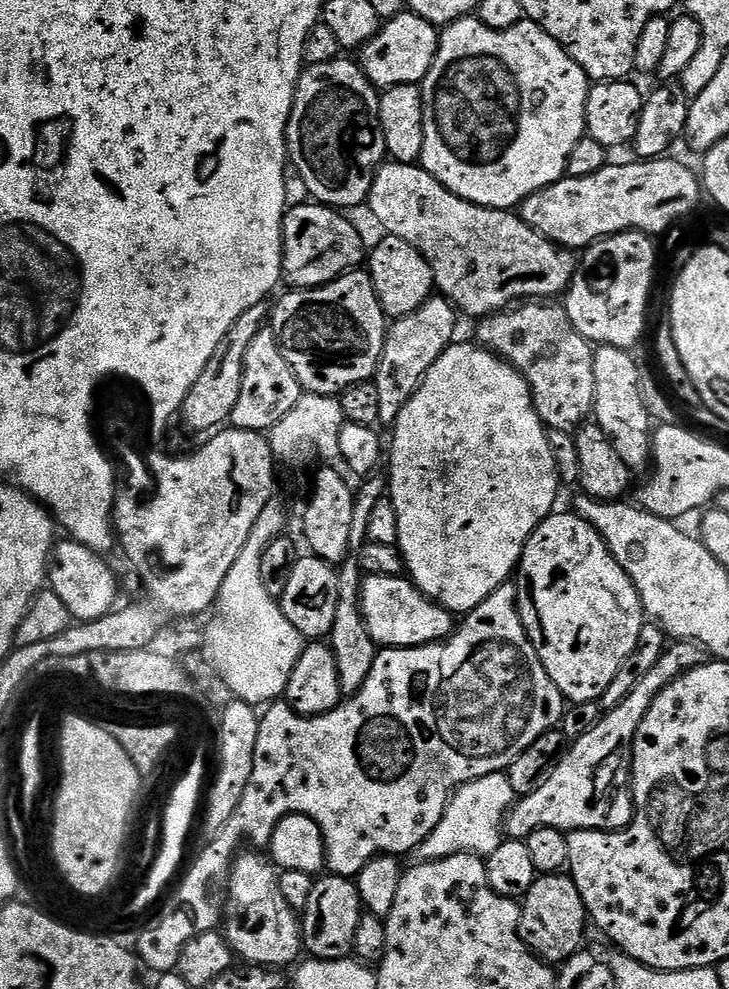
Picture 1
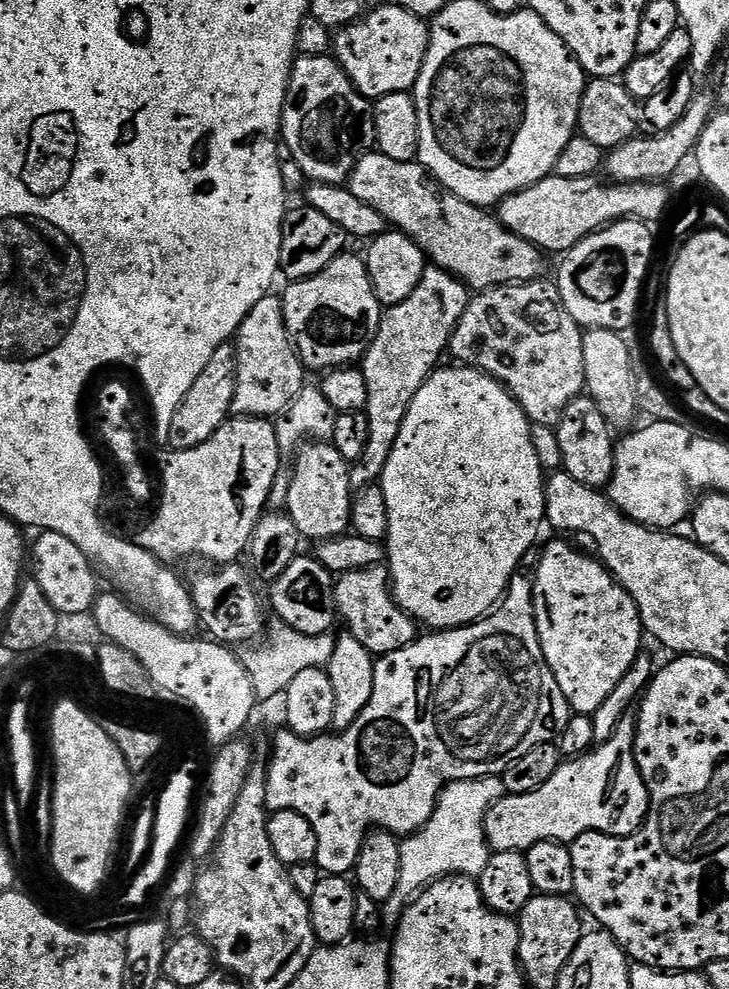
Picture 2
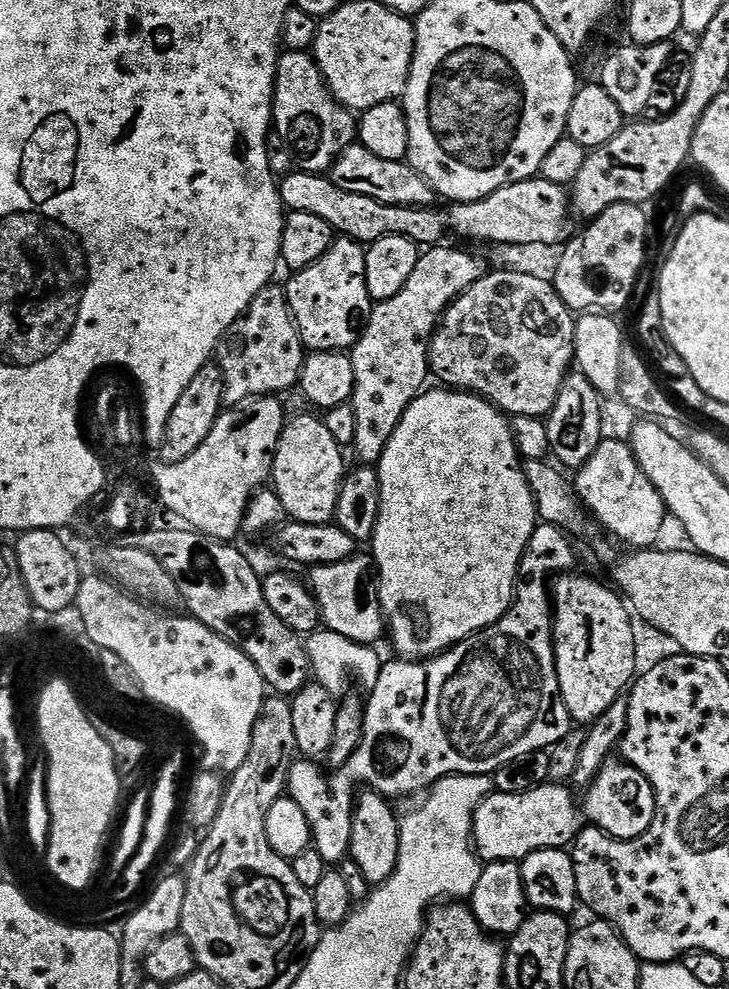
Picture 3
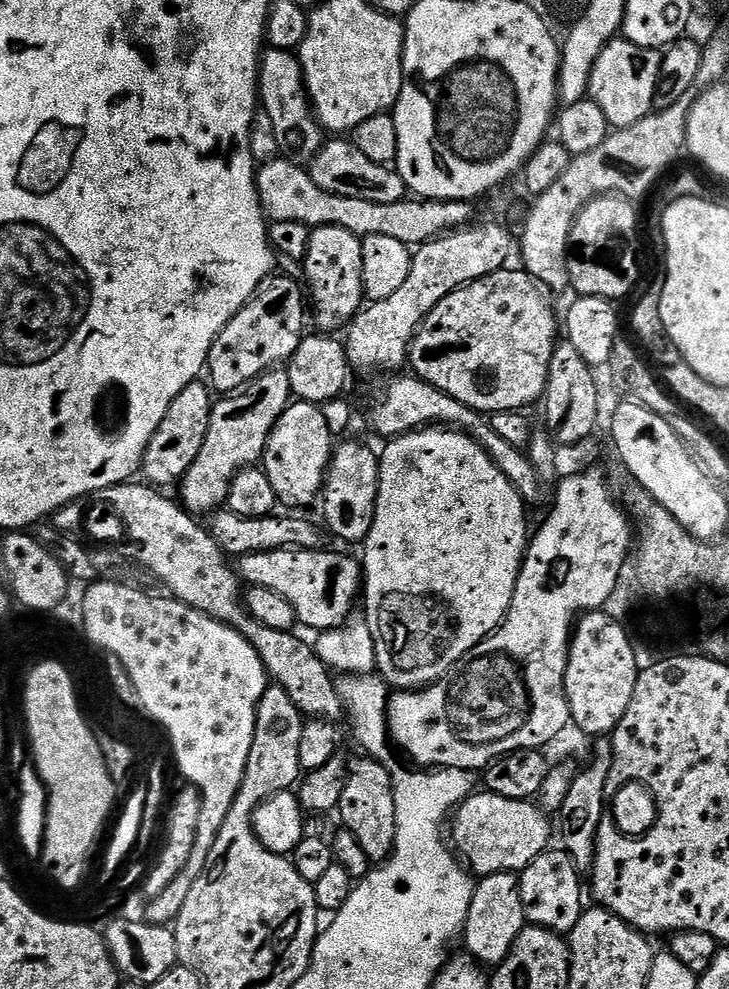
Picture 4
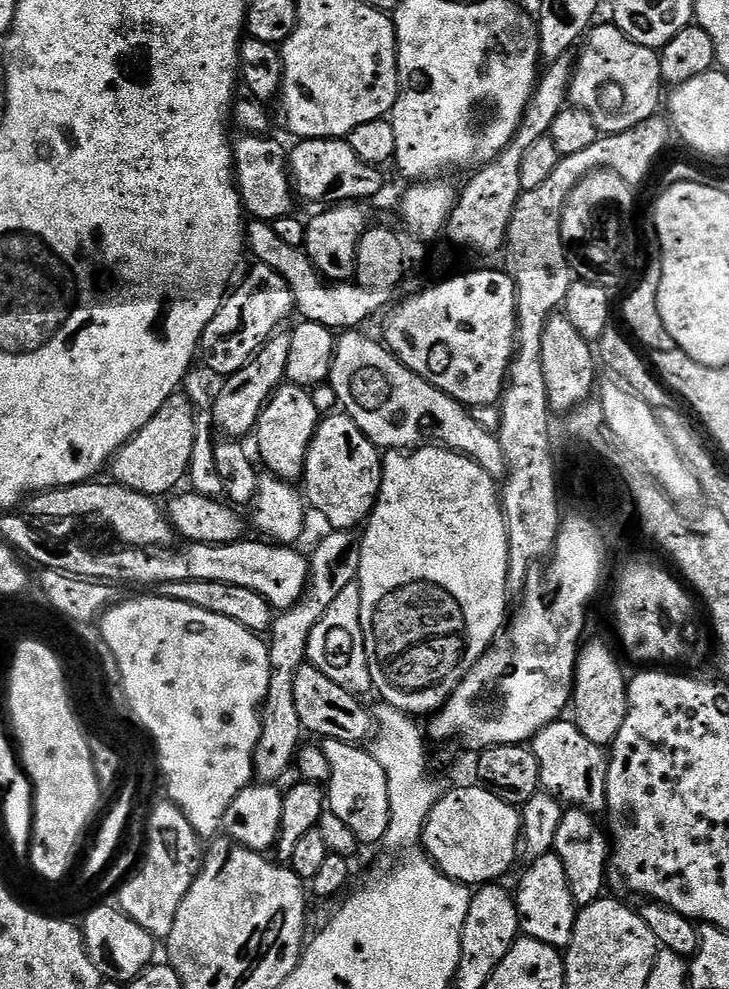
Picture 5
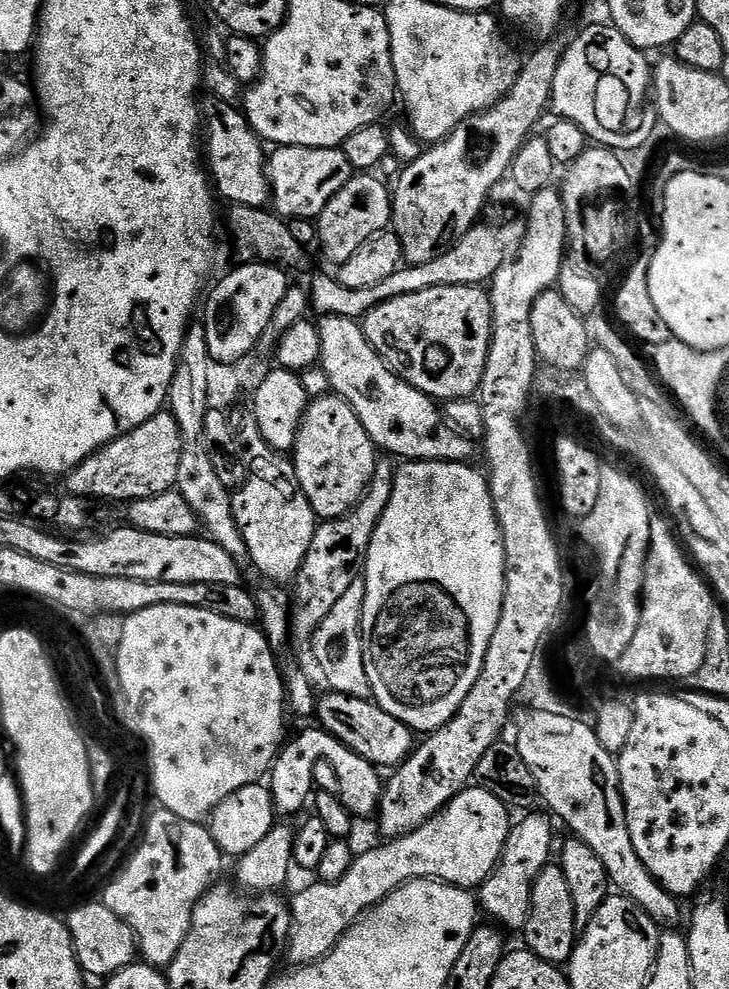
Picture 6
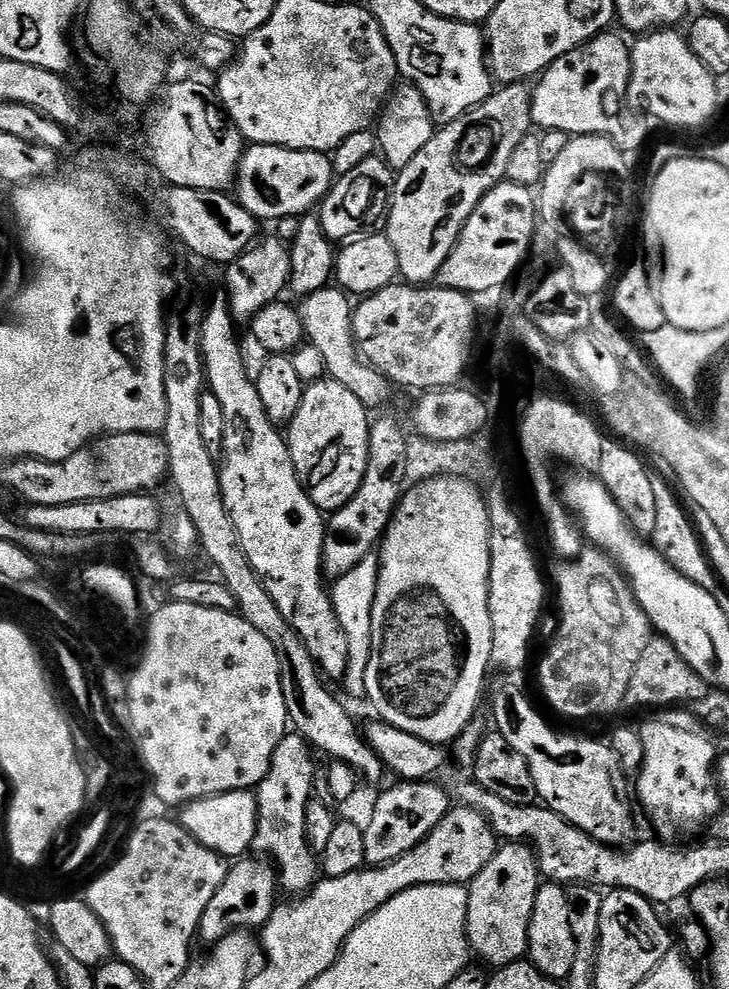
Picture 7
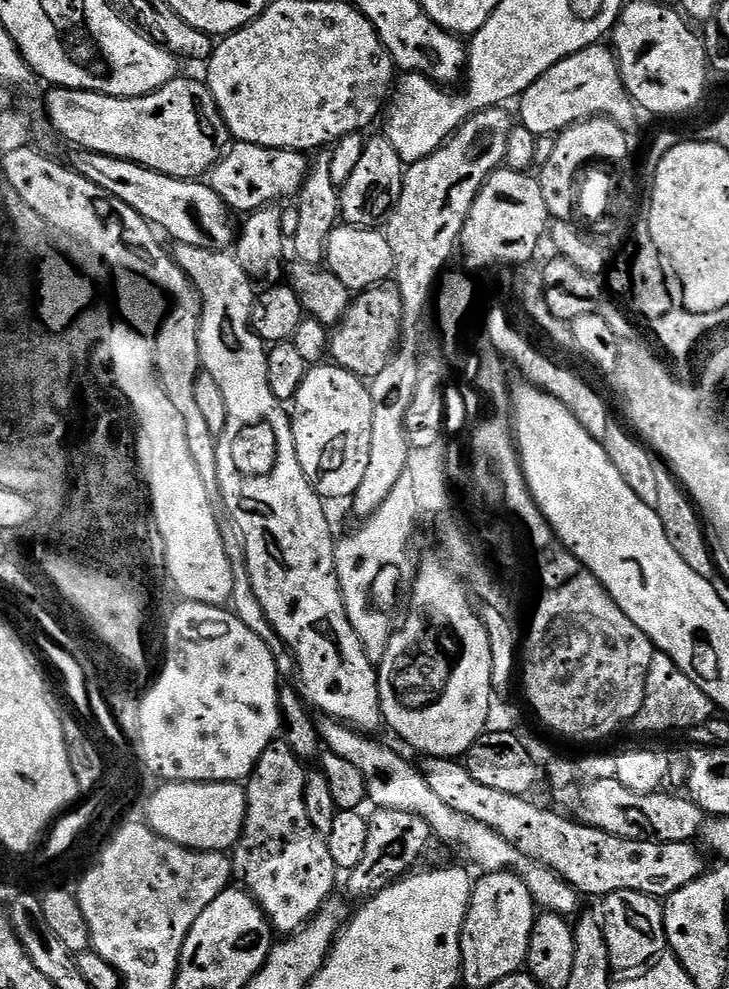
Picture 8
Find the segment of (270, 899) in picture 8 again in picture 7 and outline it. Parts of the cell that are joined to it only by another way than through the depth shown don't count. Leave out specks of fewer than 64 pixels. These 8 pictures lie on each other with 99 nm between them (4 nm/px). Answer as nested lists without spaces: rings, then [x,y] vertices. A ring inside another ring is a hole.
[[[286,734],[282,741],[274,750],[274,756],[270,762],[270,768],[261,784],[256,788],[256,801],[258,802],[258,824],[256,833],[254,834],[254,842],[252,848],[255,849],[261,857],[271,858],[275,867],[280,873],[280,884],[292,894],[303,894],[307,892],[313,884],[316,883],[320,872],[317,857],[312,853],[309,843],[306,842],[305,832],[305,808],[312,799],[312,771],[314,769],[313,762],[310,762],[311,756],[314,756],[313,749],[307,740],[303,740],[298,734]]]

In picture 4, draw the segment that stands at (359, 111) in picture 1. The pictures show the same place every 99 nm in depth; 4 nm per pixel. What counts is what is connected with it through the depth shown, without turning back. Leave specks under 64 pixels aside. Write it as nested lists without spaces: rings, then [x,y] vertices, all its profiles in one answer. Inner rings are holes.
[[[271,46],[263,49],[260,58],[258,100],[263,112],[268,114],[273,122],[273,134],[277,138],[279,151],[297,162],[311,162],[325,144],[326,132],[312,110],[312,101],[308,99],[308,91],[304,85],[300,57],[295,51],[287,52]]]

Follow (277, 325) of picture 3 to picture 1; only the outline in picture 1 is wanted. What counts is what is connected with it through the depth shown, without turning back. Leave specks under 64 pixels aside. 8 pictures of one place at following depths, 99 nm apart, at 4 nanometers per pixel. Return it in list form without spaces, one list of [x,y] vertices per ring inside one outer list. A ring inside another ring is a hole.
[[[266,326],[250,342],[250,350],[246,350],[246,362],[242,374],[242,394],[238,394],[238,406],[232,411],[231,427],[250,430],[251,432],[271,432],[273,426],[282,422],[290,410],[294,410],[294,402],[302,395],[298,378],[294,378],[294,370],[290,370],[290,362],[282,358],[282,350],[278,338]]]

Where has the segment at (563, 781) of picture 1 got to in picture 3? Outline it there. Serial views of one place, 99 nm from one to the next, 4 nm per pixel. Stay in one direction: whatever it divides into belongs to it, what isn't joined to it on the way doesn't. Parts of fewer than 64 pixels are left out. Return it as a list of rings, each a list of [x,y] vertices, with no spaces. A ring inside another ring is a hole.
[[[623,758],[607,760],[583,796],[584,812],[592,819],[589,821],[615,840],[633,840],[646,834],[656,817],[656,795],[650,782]],[[545,782],[536,788],[531,788],[522,794],[506,794],[505,792],[493,791],[478,806],[478,810],[472,819],[472,839],[477,856],[481,861],[491,862],[494,860],[525,860],[530,854],[547,848],[567,849],[575,841],[580,833],[582,821],[580,812],[576,809],[576,800],[572,797],[573,789],[563,783]]]

